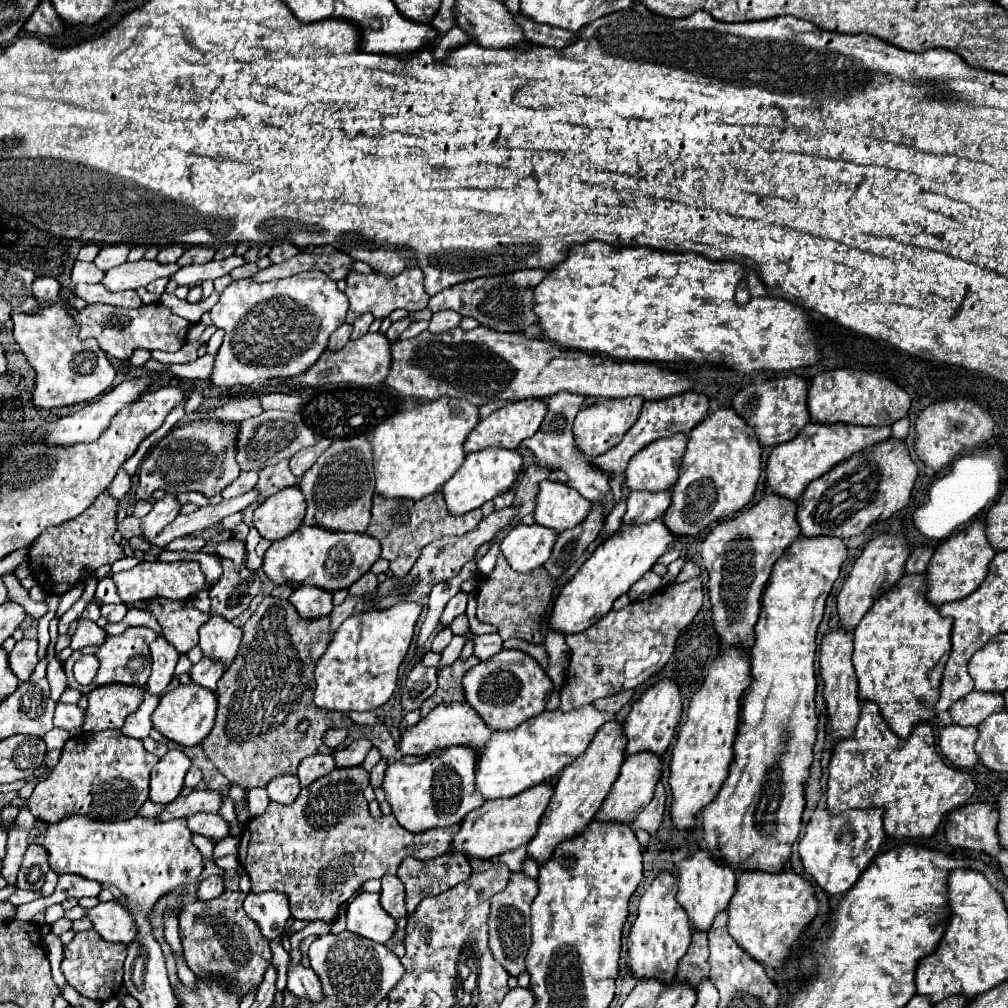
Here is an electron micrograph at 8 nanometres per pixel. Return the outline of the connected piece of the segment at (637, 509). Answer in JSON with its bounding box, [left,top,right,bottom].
[623,491,671,523]

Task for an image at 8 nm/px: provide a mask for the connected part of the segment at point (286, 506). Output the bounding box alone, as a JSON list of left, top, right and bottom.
[253,487,307,539]

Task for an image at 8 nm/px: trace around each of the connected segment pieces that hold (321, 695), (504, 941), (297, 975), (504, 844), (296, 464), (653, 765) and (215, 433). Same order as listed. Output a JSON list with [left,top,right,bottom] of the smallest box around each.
[[315,603,421,711],[489,873,539,977],[287,963,319,1001],[451,783,553,859],[291,439,331,477],[595,753,661,823],[137,419,241,499]]

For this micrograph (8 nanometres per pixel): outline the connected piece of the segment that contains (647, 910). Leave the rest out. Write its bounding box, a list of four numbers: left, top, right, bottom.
[629,871,693,983]

